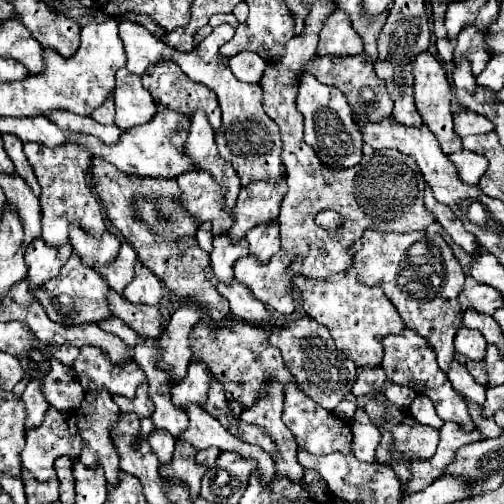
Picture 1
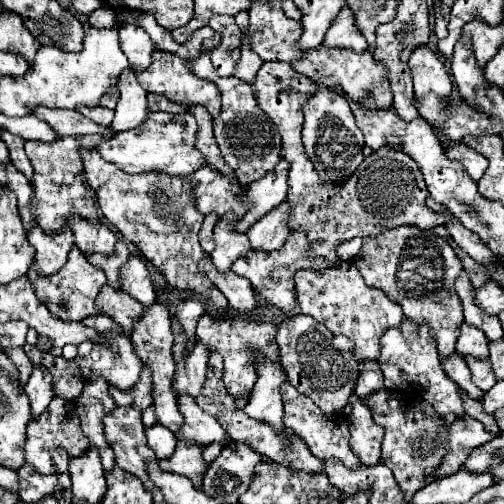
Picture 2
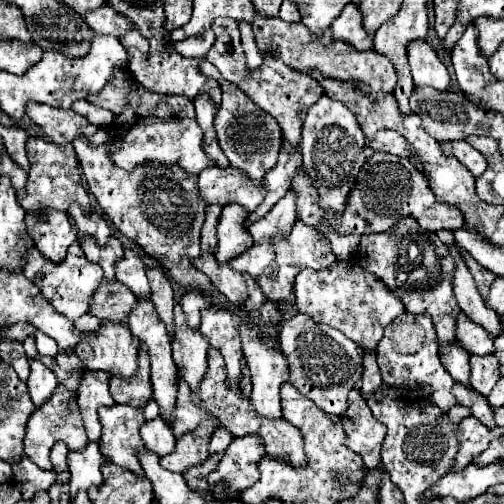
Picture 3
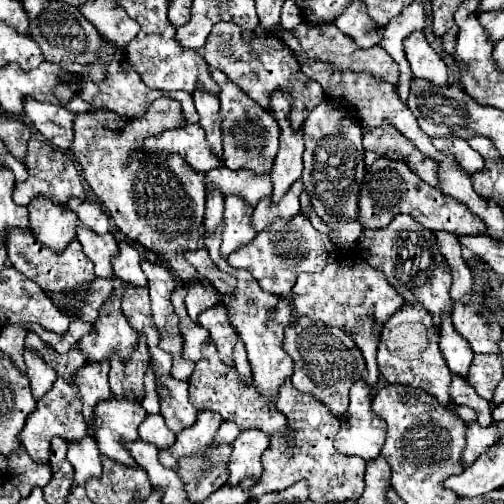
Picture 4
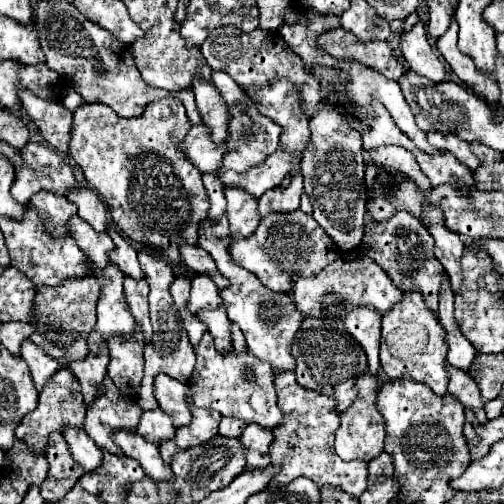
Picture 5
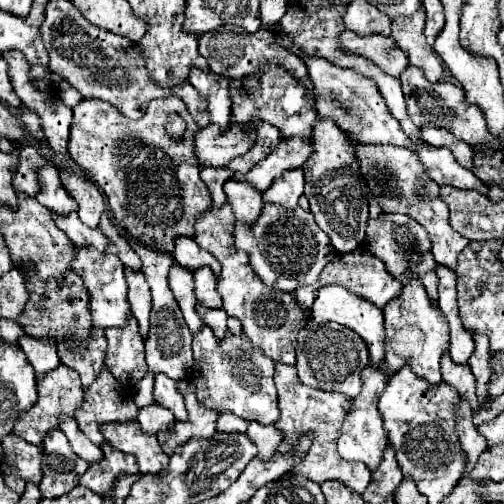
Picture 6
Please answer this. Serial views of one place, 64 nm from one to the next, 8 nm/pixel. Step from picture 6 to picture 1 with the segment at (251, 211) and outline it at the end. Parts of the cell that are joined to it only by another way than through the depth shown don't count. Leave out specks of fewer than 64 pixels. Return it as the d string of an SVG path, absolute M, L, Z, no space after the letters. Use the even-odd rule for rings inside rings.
M224 234L214 236L214 250L210 252L210 260L216 272L216 278L224 284L230 284L234 280L234 272L232 272L234 262L248 254L250 252L248 252L246 240L240 240L240 244L232 244L232 240L228 240L228 236Z

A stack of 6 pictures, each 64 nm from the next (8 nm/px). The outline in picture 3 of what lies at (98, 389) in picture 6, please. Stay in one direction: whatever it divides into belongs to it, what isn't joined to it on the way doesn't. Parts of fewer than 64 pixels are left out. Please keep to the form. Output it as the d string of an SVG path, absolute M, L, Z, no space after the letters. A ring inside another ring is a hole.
M114 404L112 408L100 408L98 416L102 424L100 452L110 462L142 474L142 466L136 458L136 450L144 446L144 440L140 438L140 426L146 420L142 408Z

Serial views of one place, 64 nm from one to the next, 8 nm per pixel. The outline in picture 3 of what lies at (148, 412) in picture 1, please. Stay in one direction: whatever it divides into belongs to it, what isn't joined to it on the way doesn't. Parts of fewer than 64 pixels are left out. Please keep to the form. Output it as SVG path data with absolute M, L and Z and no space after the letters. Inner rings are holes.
M144 344L140 346L140 368L136 370L136 376L132 376L132 380L116 380L116 376L110 376L110 394L118 404L132 404L138 408L148 404L152 396L152 384L148 348L144 348Z

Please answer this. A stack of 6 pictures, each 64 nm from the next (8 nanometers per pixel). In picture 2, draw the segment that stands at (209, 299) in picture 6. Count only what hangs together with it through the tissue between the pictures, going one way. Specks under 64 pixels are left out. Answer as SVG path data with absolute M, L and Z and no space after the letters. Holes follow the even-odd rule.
M190 298L190 300L184 300L178 304L178 310L176 310L176 318L186 334L186 338L190 340L188 342L188 348L192 348L192 340L194 340L194 332L196 332L196 322L198 318L206 312L206 304L200 302L198 298Z

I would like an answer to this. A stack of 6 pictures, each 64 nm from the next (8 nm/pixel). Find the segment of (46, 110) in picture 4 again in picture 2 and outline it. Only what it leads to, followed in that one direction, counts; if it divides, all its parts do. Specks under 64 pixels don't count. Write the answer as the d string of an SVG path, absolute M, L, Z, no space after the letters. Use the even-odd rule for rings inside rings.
M40 106L40 108L34 108L32 114L38 116L40 120L44 120L56 132L58 138L84 136L84 134L104 134L106 132L106 128L88 120L78 110L52 110L52 108Z

